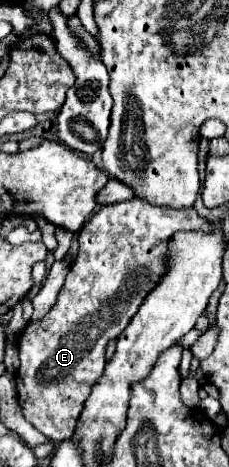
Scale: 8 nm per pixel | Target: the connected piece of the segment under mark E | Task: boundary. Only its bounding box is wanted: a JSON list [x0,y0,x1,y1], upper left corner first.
[17,199,213,443]

